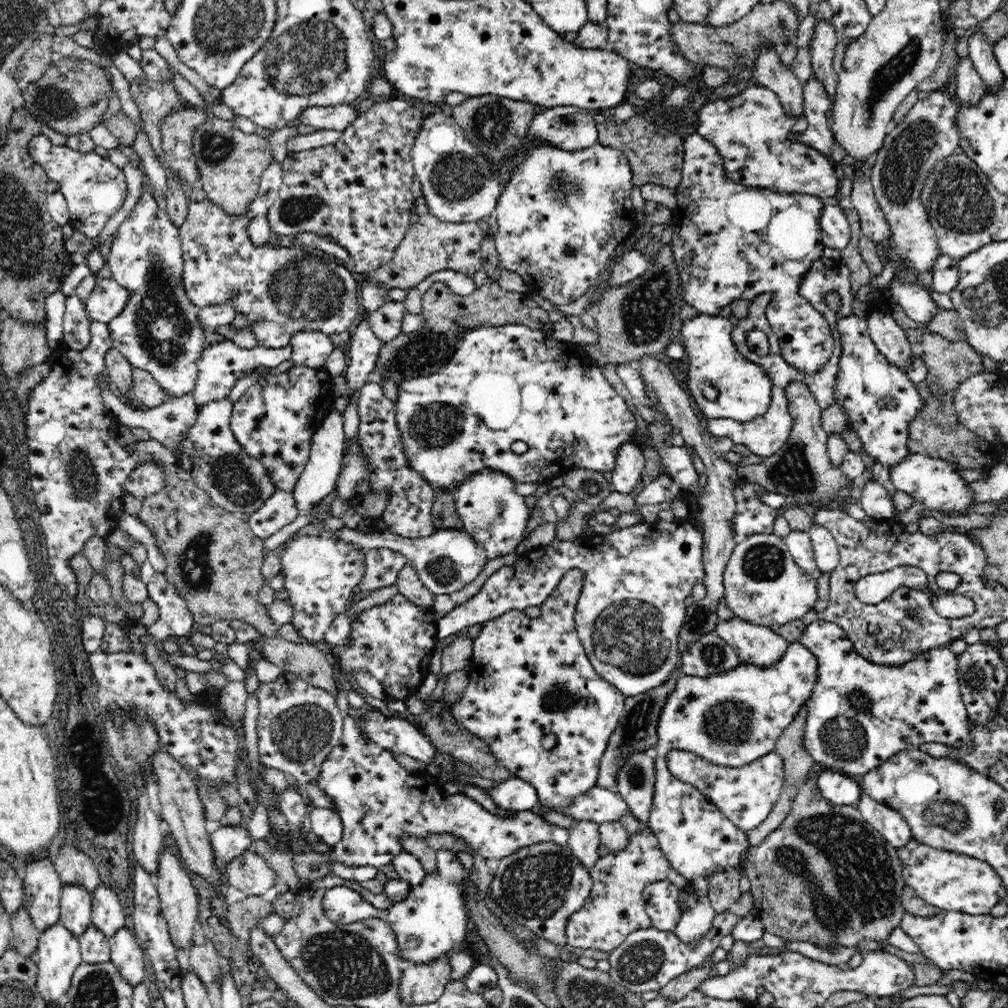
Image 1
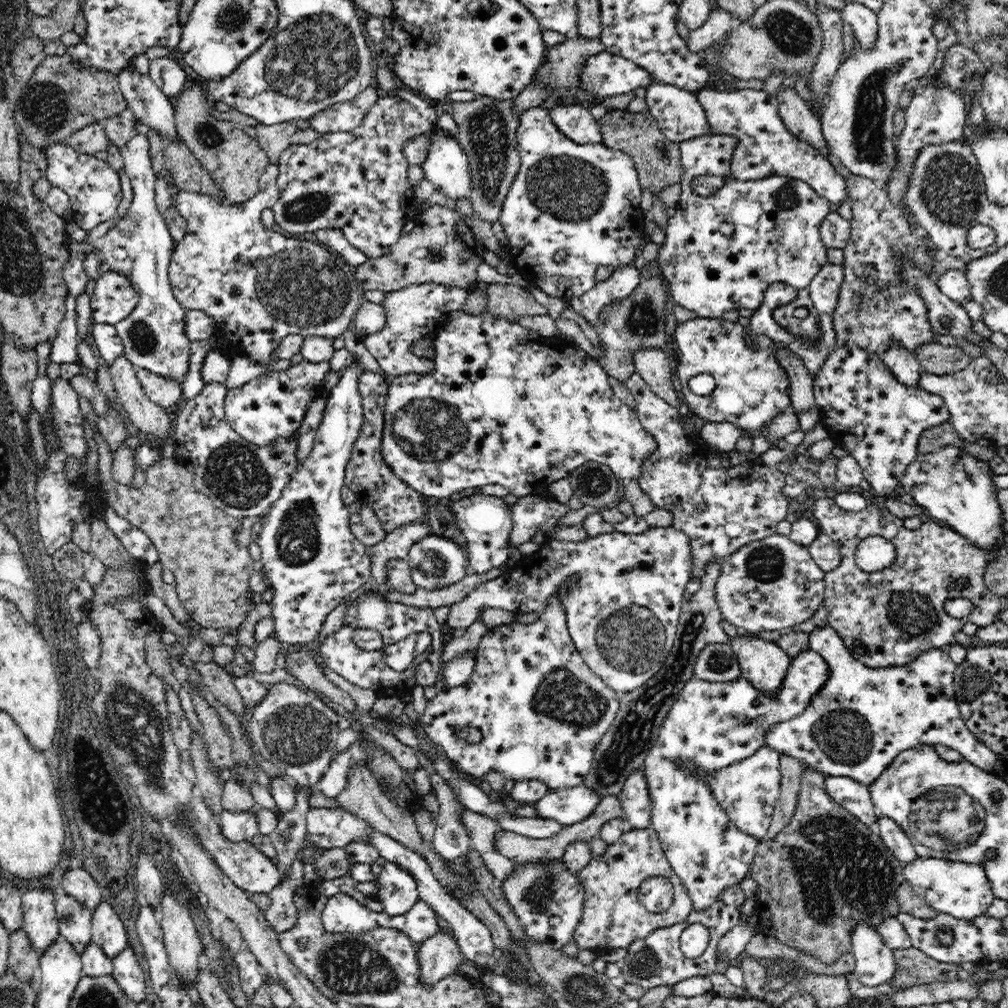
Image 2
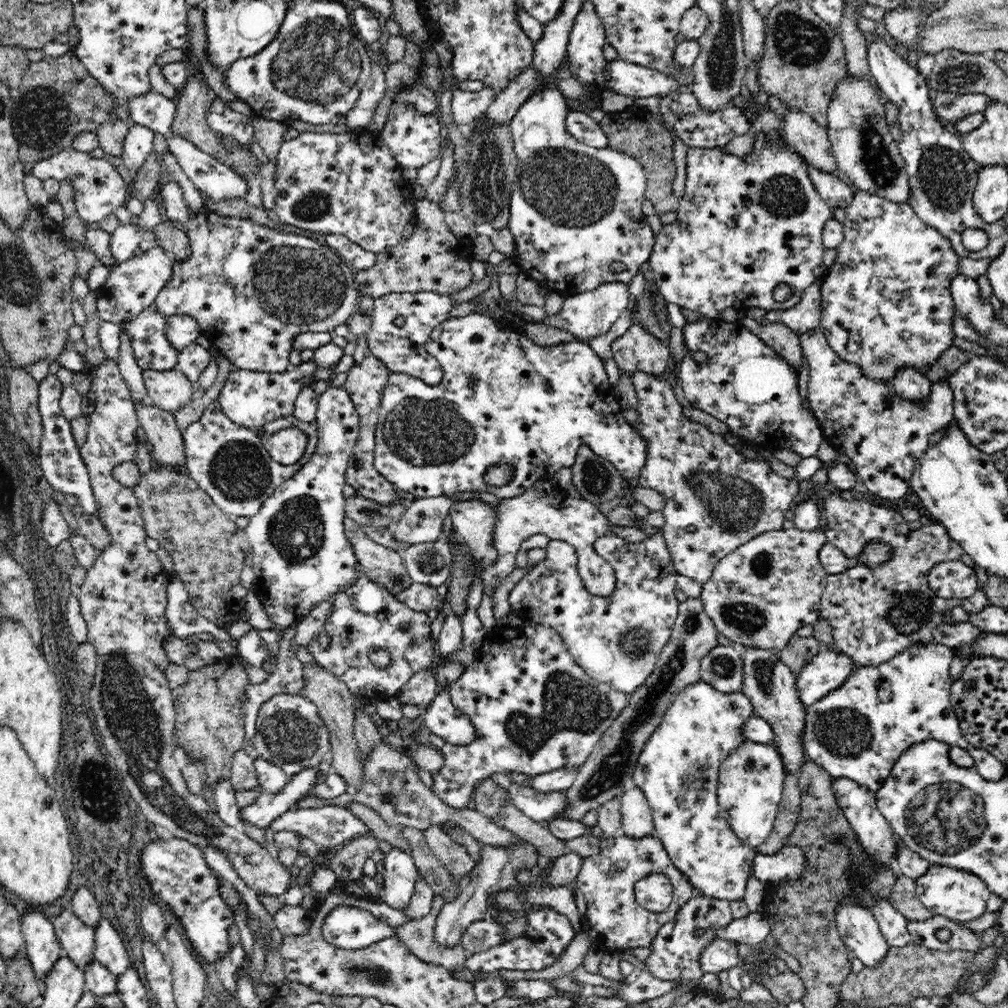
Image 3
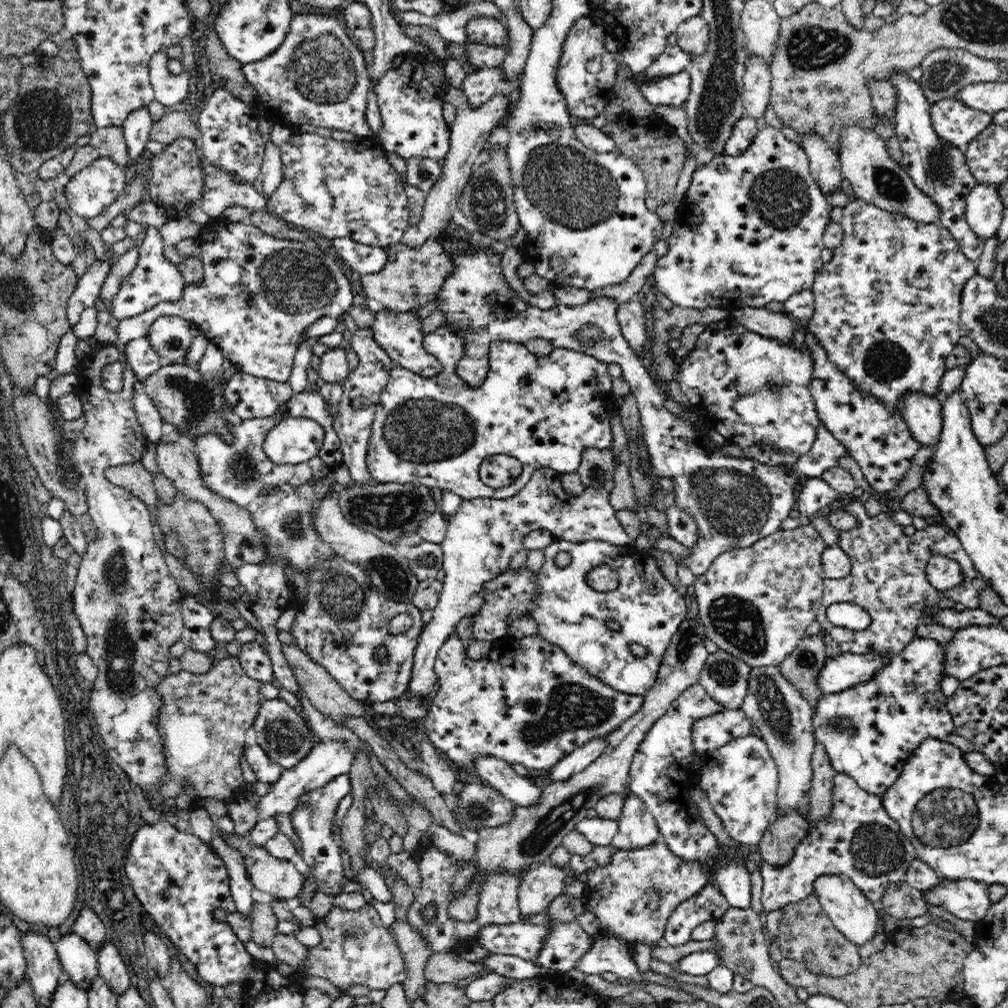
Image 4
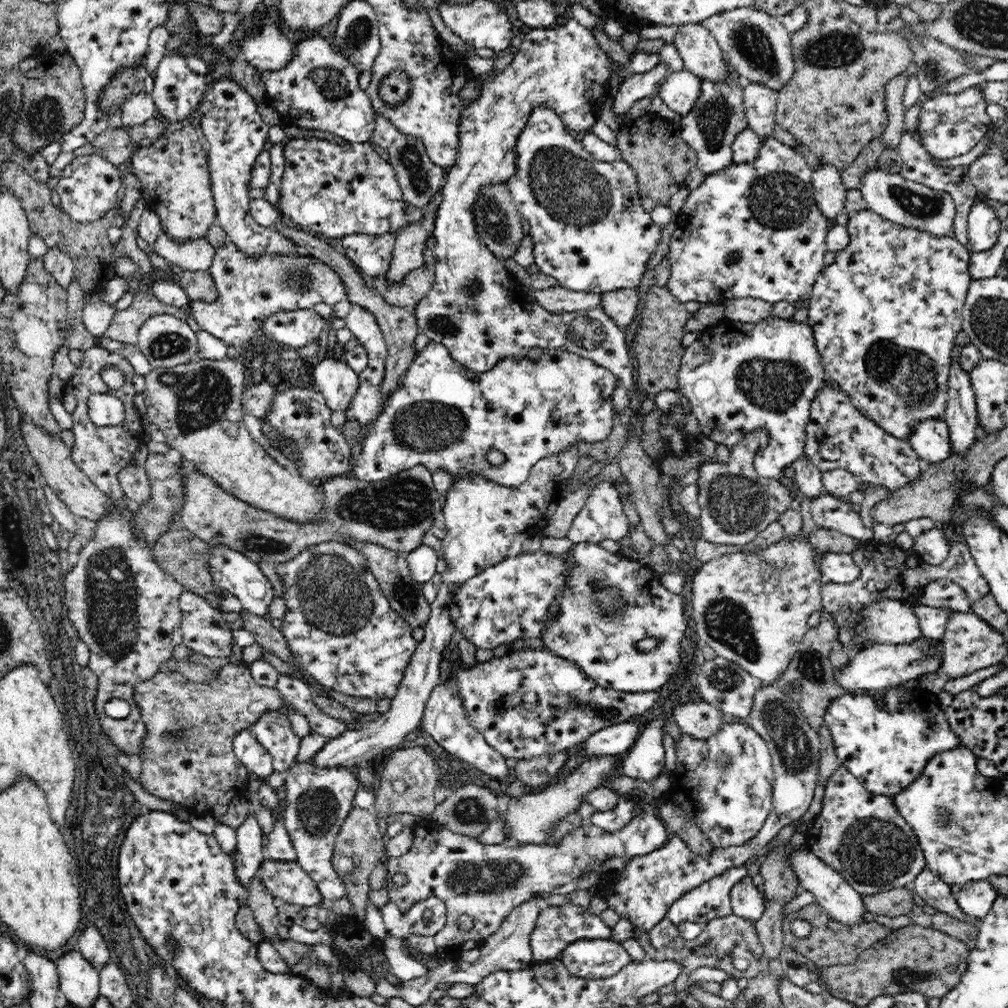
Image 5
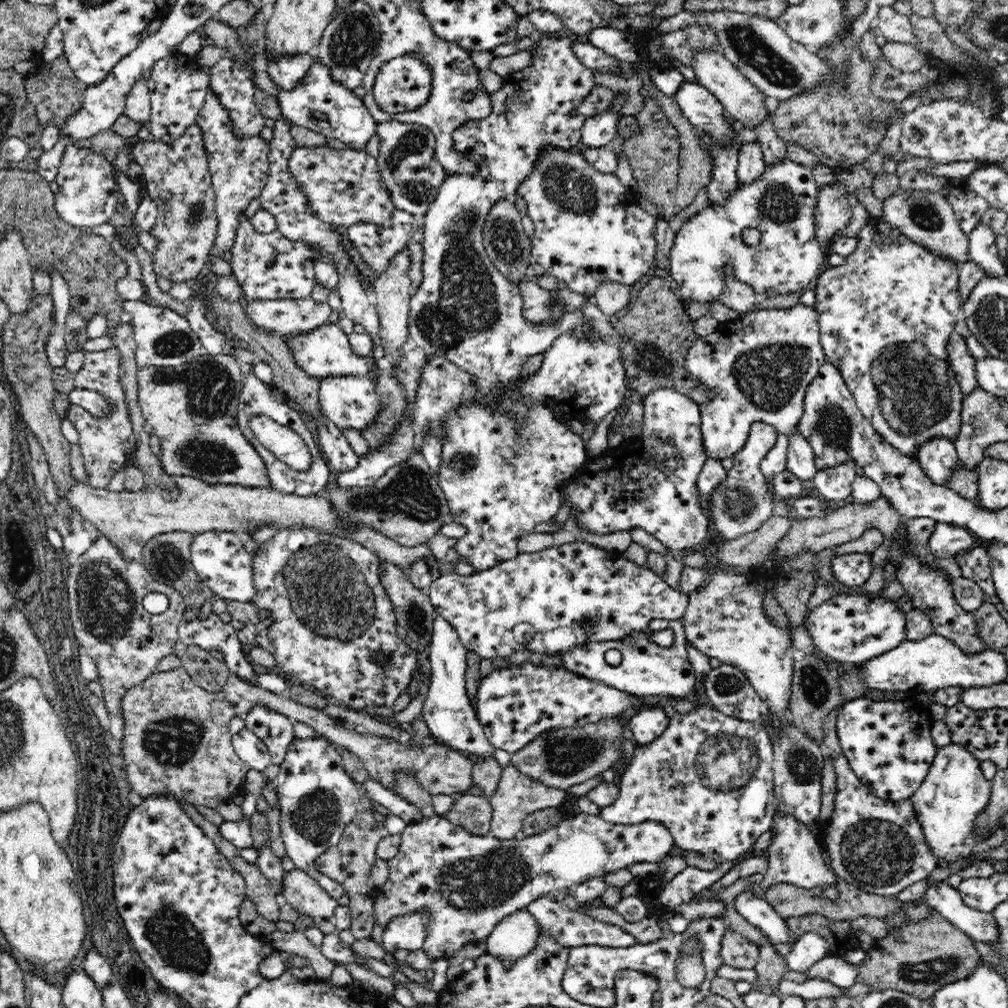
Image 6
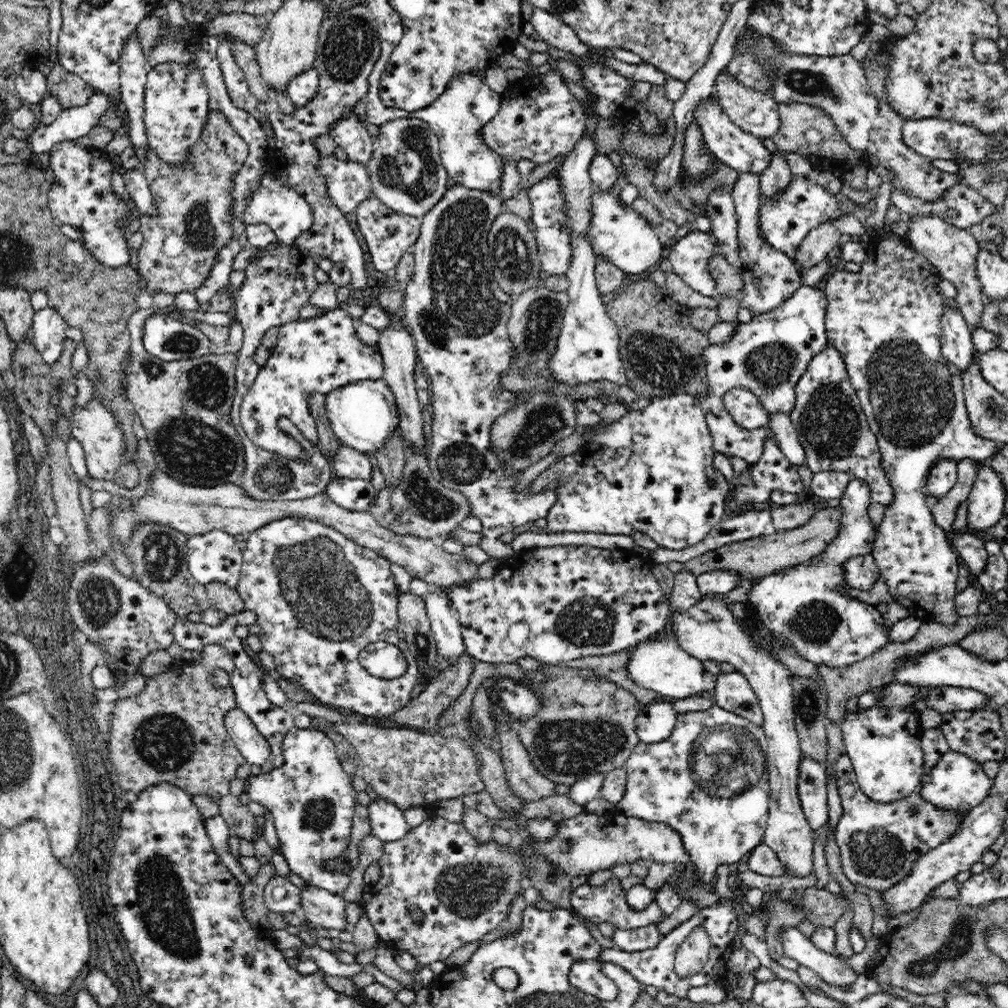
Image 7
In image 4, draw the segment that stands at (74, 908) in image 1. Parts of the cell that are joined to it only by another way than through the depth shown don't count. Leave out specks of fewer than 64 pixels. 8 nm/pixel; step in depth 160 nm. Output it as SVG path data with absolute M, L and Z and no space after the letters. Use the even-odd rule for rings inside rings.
M76 932L64 934L55 944L63 970L74 985L87 990L99 976L97 952Z

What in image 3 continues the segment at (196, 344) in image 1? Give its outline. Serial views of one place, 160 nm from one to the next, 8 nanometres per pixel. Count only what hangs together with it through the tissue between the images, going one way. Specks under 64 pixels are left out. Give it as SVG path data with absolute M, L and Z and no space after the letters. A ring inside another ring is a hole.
M134 123L130 126L125 136L121 158L131 175L145 164L146 159L153 152L154 133L153 130L141 124ZM132 216L129 223L120 223L120 226L111 233L110 254L118 264L122 264L134 256L140 256L143 252L157 246L154 230L142 229L138 225L137 218L137 216ZM150 305L123 326L130 337L134 358L142 370L177 369L179 350L166 338L166 318Z

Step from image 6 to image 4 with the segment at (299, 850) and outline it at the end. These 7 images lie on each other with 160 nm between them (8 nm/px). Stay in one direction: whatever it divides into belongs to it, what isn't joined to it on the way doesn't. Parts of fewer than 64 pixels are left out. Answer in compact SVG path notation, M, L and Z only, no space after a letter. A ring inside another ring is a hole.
M349 773L335 776L328 784L300 796L300 802L294 812L290 814L293 827L301 841L301 851L304 860L309 866L310 876L315 878L318 890L331 894L334 897L348 879L342 871L342 859L337 839L333 837L333 820L337 804L351 792Z

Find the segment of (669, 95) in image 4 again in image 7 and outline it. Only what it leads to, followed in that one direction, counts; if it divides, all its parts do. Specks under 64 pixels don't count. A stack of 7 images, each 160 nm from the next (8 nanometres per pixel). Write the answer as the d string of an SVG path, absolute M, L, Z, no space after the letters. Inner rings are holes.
M712 97L703 98L694 109L693 120L698 123L702 131L707 149L711 150L713 156L722 163L739 173L756 173L759 176L763 170L766 170L771 159L771 152L766 149L762 139L736 126L718 101L714 101Z

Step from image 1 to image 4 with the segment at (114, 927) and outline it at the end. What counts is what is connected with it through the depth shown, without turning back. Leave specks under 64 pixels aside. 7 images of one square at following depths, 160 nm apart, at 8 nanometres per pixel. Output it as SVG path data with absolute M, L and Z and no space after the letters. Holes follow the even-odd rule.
M106 939L104 945L97 950L97 963L99 976L112 989L112 992L116 993L116 996L132 988L126 964L113 941Z

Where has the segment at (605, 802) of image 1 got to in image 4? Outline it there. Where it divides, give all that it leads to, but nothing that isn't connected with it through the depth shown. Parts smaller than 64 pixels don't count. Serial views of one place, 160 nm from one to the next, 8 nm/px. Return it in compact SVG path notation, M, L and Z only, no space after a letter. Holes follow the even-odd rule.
M476 756L472 764L488 785L499 790L515 806L532 806L542 796L540 787L518 775L510 764L500 758Z

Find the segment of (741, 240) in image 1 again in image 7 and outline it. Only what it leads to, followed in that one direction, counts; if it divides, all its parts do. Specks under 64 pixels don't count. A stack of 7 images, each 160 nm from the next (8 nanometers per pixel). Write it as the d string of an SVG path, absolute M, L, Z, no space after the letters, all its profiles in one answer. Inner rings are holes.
M794 175L788 186L785 186L775 197L761 199L759 209L761 238L776 250L781 250L793 261L798 246L812 229L818 228L828 220L838 220L840 216L844 216L844 211L838 206L834 195L803 175ZM691 231L686 236L675 242L672 250L669 252L669 261L675 272L688 286L698 291L704 296L716 296L717 286L715 278L710 274L708 262L712 256L719 254L718 241L711 231Z

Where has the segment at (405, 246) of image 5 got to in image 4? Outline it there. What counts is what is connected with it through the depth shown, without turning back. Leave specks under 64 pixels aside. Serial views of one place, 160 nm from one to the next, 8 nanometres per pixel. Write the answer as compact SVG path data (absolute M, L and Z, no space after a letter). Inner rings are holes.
M451 85L446 90L444 100L456 107L456 117L450 127L449 151L441 162L442 167L438 180L425 196L422 220L416 226L409 226L404 231L400 244L408 245L408 247L419 247L429 238L445 235L444 230L452 221L452 214L459 204L459 196L467 185L475 164L481 159L480 156L485 150L484 144L486 144L490 132L502 124L502 118L506 117L508 102L510 102L508 97L496 94L480 108L470 107L462 90L453 88Z

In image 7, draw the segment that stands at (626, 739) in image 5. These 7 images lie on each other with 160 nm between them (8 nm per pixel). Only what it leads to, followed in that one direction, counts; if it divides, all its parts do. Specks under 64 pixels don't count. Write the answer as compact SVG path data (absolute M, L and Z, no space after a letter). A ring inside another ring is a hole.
M669 700L641 705L635 720L640 741L646 744L662 742L672 734L678 714L672 705Z

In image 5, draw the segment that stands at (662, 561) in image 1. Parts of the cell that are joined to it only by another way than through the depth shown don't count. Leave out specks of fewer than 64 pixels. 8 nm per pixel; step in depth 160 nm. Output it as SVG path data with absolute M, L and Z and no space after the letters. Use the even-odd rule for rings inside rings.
M582 541L574 543L566 554L568 574L565 580L565 591L558 596L559 609L553 621L545 628L541 639L546 648L559 657L578 665L588 677L605 689L619 690L623 693L654 692L666 686L672 689L686 678L684 663L680 657L683 649L681 642L685 640L686 619L682 597L670 592L660 582L660 574L649 570L636 561L630 561L619 553L612 554L603 548L603 544ZM598 586L613 586L623 600L625 609L613 617L604 615L598 607L596 590ZM644 638L658 638L659 645L649 651L638 651L635 644Z

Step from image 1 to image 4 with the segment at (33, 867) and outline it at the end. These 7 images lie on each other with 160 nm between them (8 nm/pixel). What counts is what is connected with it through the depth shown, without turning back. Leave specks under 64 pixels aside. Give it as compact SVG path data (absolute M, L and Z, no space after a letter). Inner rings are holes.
M36 930L23 934L21 944L26 959L26 978L35 996L51 1000L63 971L55 944Z

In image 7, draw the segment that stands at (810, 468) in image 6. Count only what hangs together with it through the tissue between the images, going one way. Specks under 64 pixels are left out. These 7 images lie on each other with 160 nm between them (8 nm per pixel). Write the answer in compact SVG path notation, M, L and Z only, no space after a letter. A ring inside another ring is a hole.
M783 412L770 414L770 428L774 432L778 445L786 459L797 468L807 465L806 452L796 433L791 415L784 414Z

